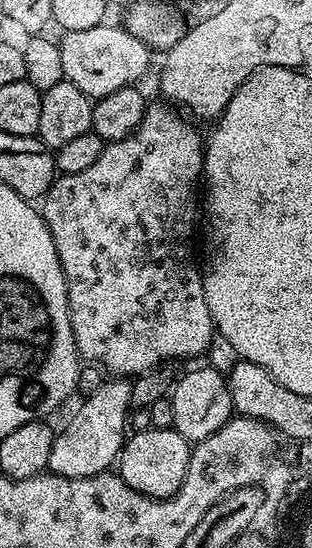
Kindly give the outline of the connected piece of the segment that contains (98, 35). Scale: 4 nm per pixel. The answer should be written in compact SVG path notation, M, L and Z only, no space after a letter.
M111 23L88 27L88 31L63 32L58 41L60 60L64 63L64 78L71 81L91 99L107 97L112 91L138 83L150 65L152 50L145 41L134 37L125 27Z

